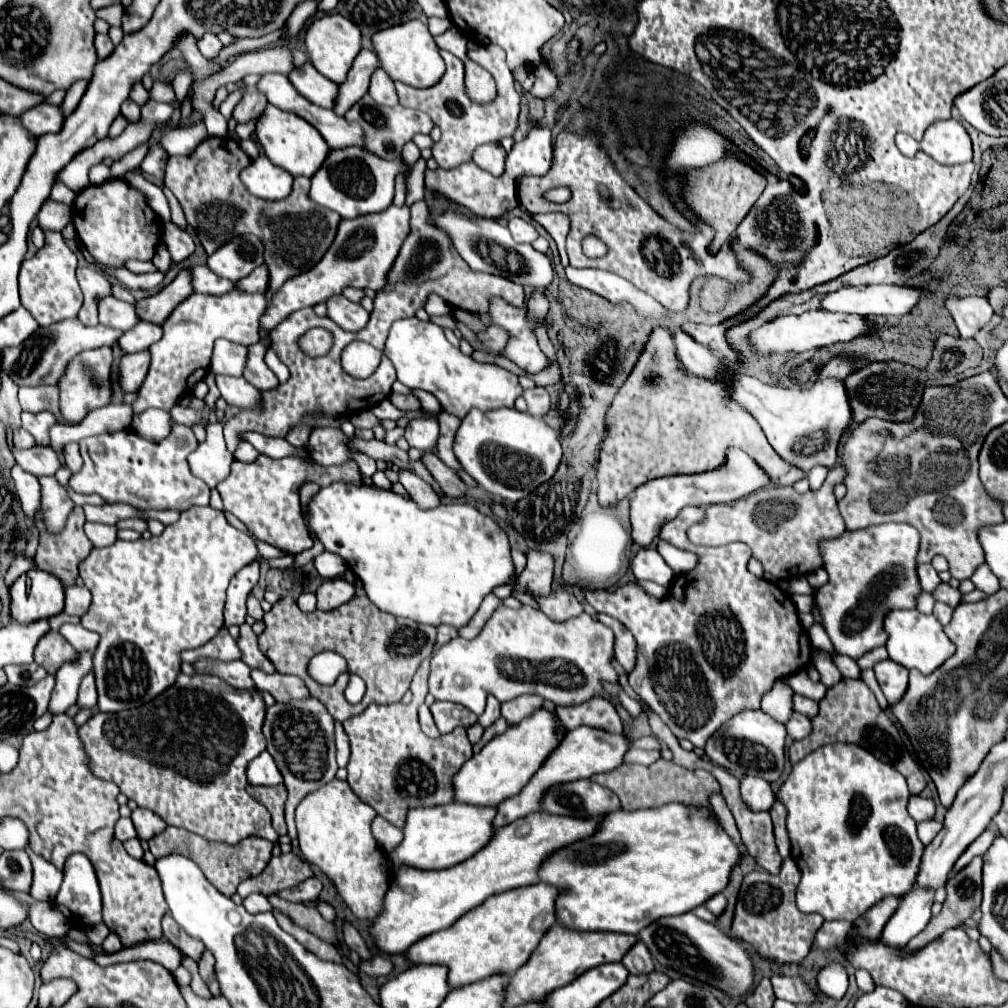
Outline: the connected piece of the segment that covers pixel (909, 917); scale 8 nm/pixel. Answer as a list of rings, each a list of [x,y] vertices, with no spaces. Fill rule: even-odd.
[[[917,888],[905,894],[893,916],[887,920],[881,938],[889,946],[905,946],[929,924],[933,902],[935,890],[929,888]]]

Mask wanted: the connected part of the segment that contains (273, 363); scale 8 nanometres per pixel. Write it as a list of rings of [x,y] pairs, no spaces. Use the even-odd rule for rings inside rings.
[[[267,350],[267,354],[265,354],[265,364],[275,372],[275,376],[279,378],[279,382],[285,382],[285,380],[289,378],[287,366],[277,358],[277,354],[275,354],[273,350]]]

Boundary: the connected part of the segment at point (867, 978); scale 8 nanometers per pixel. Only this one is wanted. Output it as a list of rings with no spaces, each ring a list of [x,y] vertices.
[[[857,970],[855,978],[857,978],[857,986],[863,992],[873,992],[875,990],[875,982],[873,982],[873,978],[871,978],[871,974],[867,970]]]

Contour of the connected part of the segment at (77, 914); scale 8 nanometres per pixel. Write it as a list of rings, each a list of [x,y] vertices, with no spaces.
[[[73,854],[63,868],[63,884],[55,898],[57,908],[71,922],[93,926],[101,922],[101,892],[93,864],[85,854]]]

